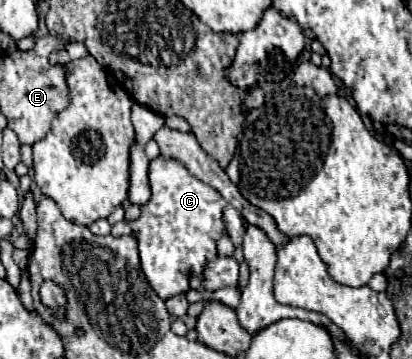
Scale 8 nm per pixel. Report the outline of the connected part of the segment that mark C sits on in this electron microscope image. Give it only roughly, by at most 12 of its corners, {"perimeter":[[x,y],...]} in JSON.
{"perimeter":[[175,159],[111,235],[137,235],[161,299],[205,279],[227,201]]}

